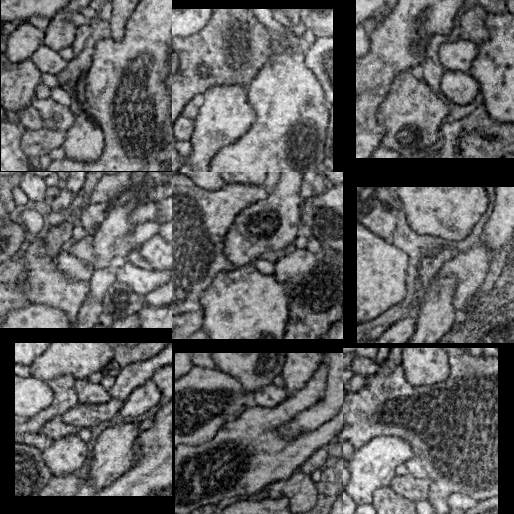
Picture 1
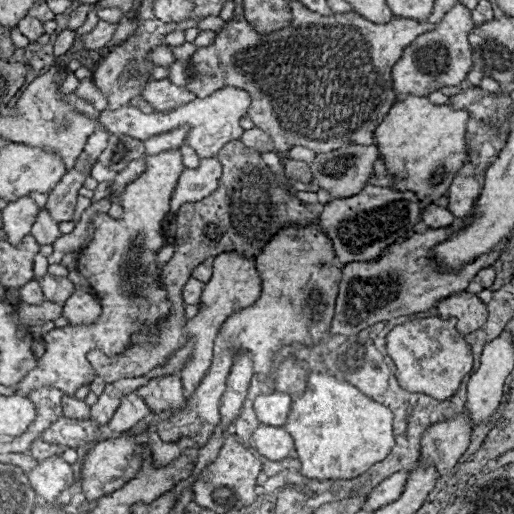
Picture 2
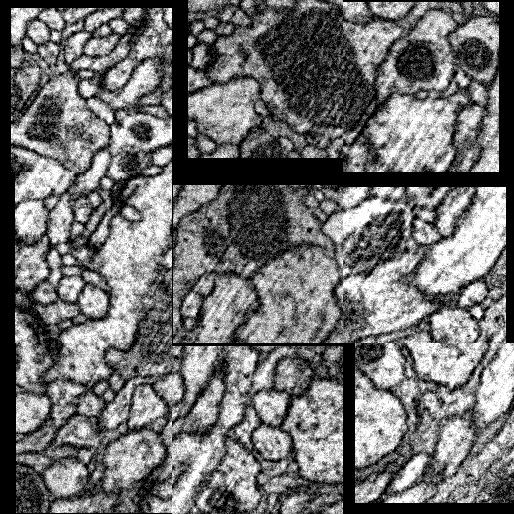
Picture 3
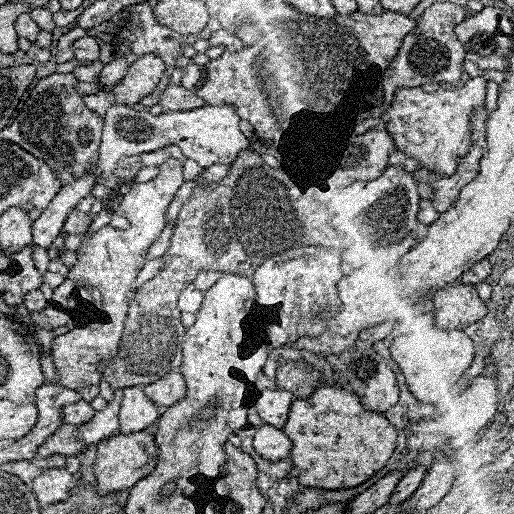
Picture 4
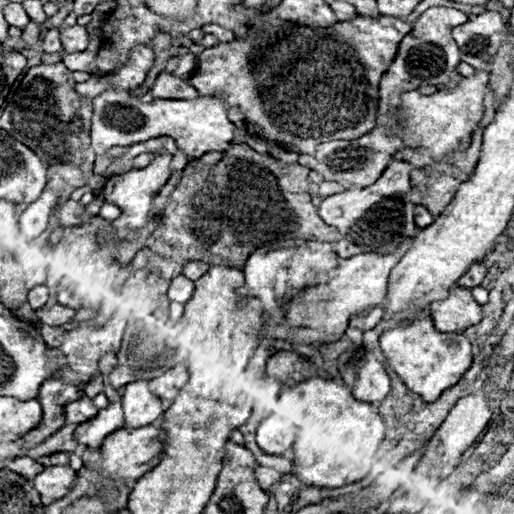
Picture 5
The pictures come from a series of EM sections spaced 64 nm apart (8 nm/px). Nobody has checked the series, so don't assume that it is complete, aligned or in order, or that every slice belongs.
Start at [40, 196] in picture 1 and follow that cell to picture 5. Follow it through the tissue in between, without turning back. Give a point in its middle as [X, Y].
[17, 16]

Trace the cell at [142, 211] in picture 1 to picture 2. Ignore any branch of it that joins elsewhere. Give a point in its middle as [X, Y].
[162, 56]

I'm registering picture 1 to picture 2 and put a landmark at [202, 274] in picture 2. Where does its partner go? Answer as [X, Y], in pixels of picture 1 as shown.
[191, 111]

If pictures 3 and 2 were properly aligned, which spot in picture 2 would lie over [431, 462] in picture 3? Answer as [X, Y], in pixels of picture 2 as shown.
[419, 474]

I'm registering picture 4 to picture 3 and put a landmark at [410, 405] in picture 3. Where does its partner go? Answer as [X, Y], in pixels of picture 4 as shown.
[401, 424]

